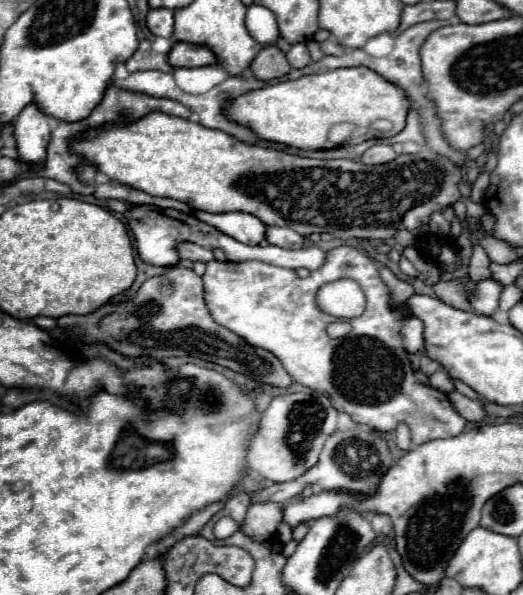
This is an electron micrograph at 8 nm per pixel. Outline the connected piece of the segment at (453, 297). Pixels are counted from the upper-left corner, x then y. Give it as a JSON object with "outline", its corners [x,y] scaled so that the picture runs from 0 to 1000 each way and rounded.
{"outline":[[[860,469],[860,472],[837,472],[826,479],[830,492],[837,503],[845,503],[849,509],[872,516],[872,519],[883,519],[883,523],[902,523],[895,503],[887,497],[891,476],[887,469]]]}

